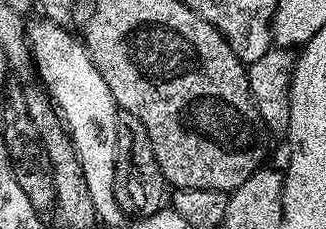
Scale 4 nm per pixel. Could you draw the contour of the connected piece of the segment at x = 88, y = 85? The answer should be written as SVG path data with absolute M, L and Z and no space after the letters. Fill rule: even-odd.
M45 18L43 41L35 47L27 47L30 58L41 79L45 95L55 109L63 129L70 137L70 141L78 155L79 166L85 177L86 187L89 190L90 202L96 205L113 205L118 198L111 190L109 192L110 162L104 150L93 148L93 137L103 135L107 131L106 123L113 122L119 113L118 105L112 97L112 92L102 79L87 53L86 46L75 34L71 35L61 27L56 20ZM95 161L105 161L102 165L95 165Z

